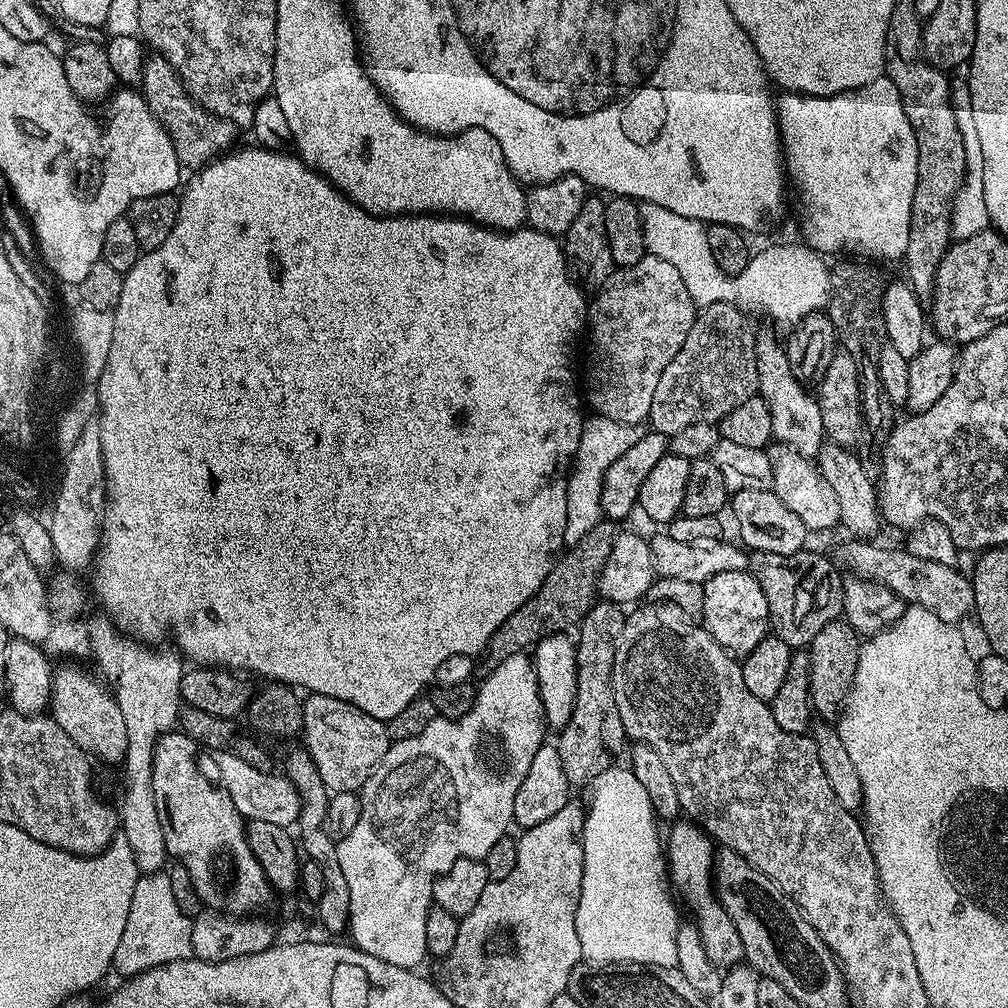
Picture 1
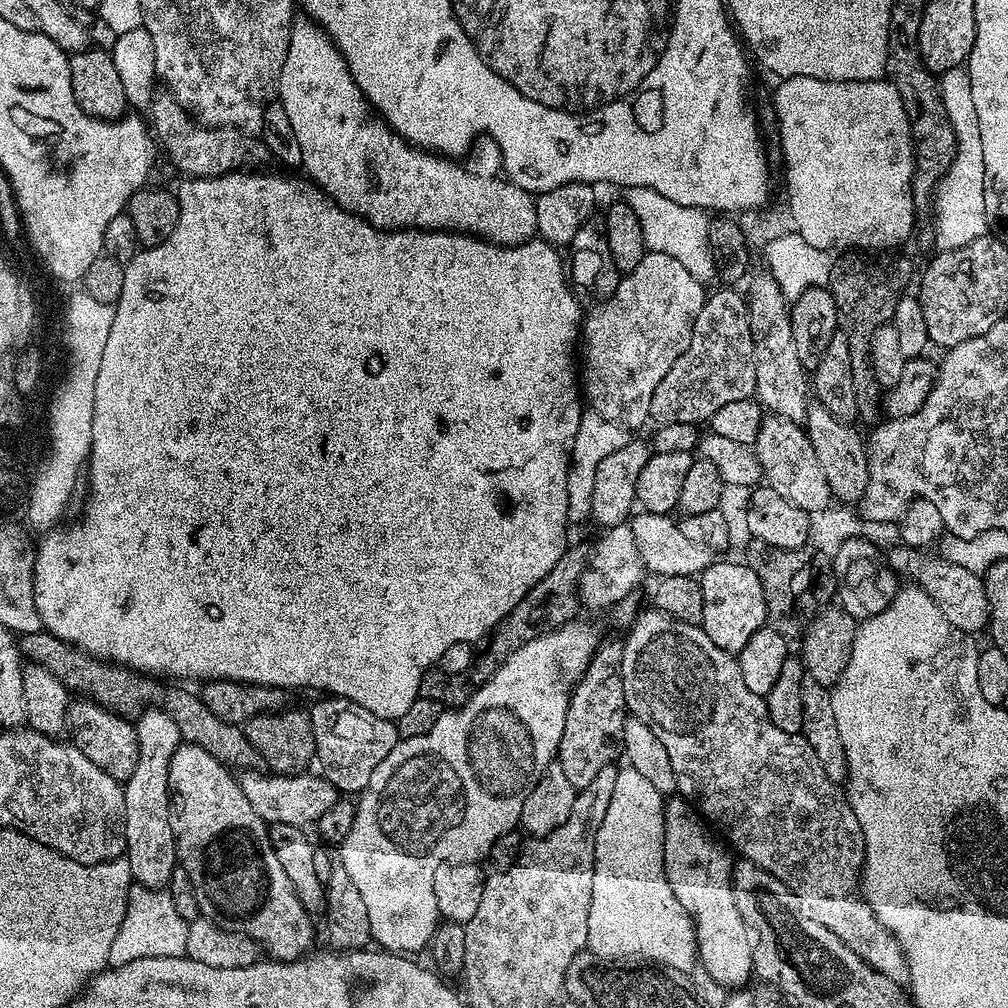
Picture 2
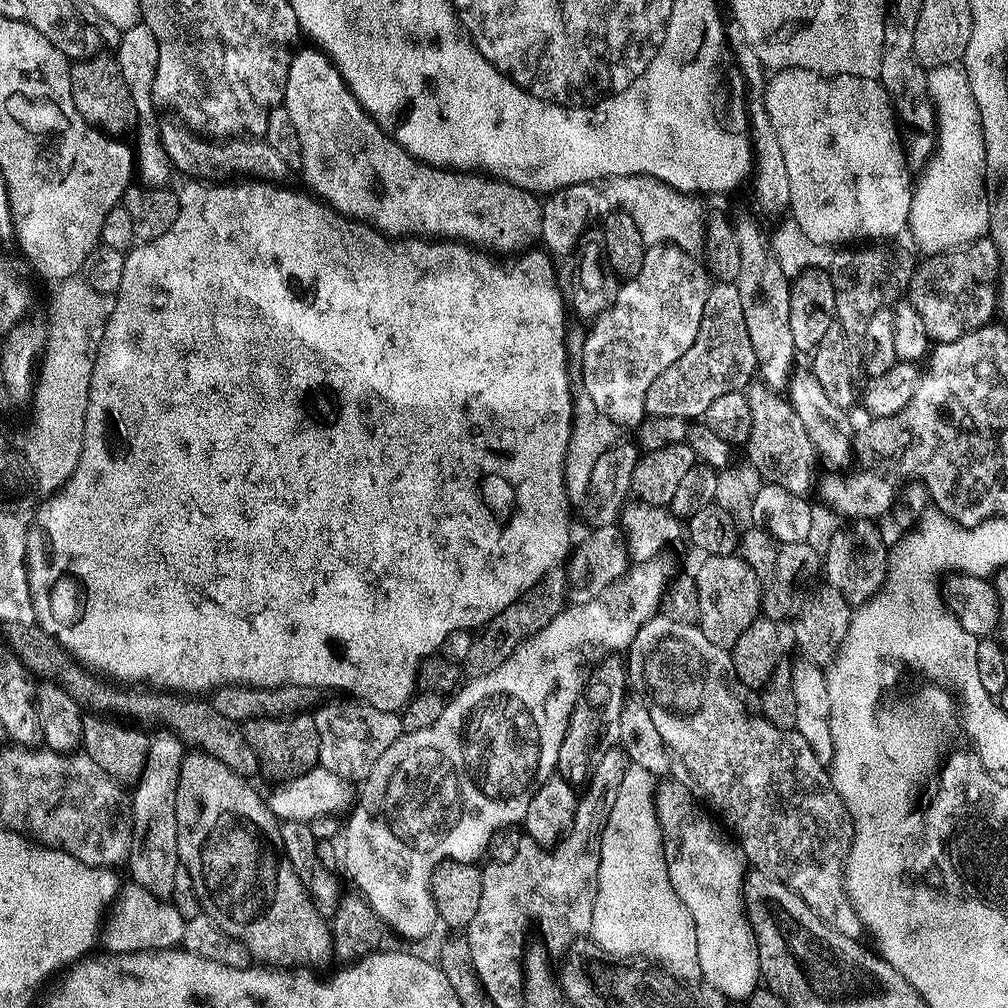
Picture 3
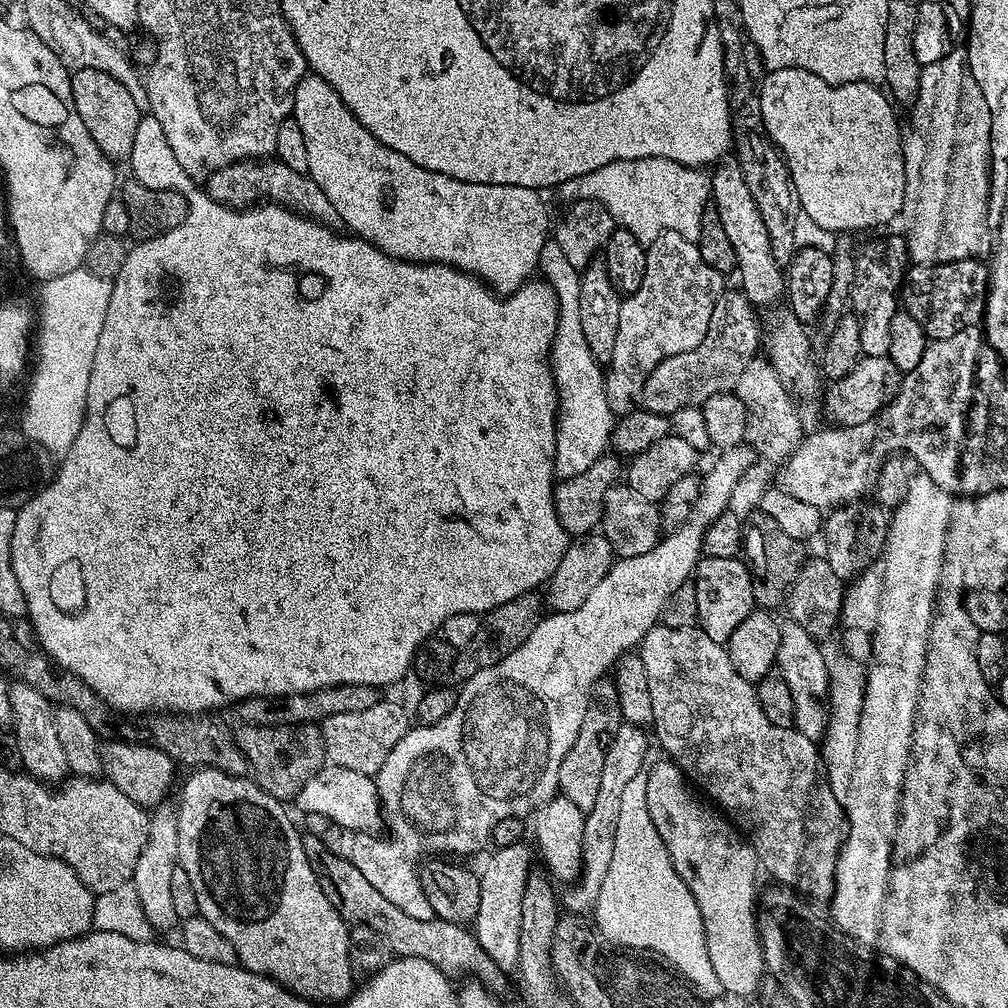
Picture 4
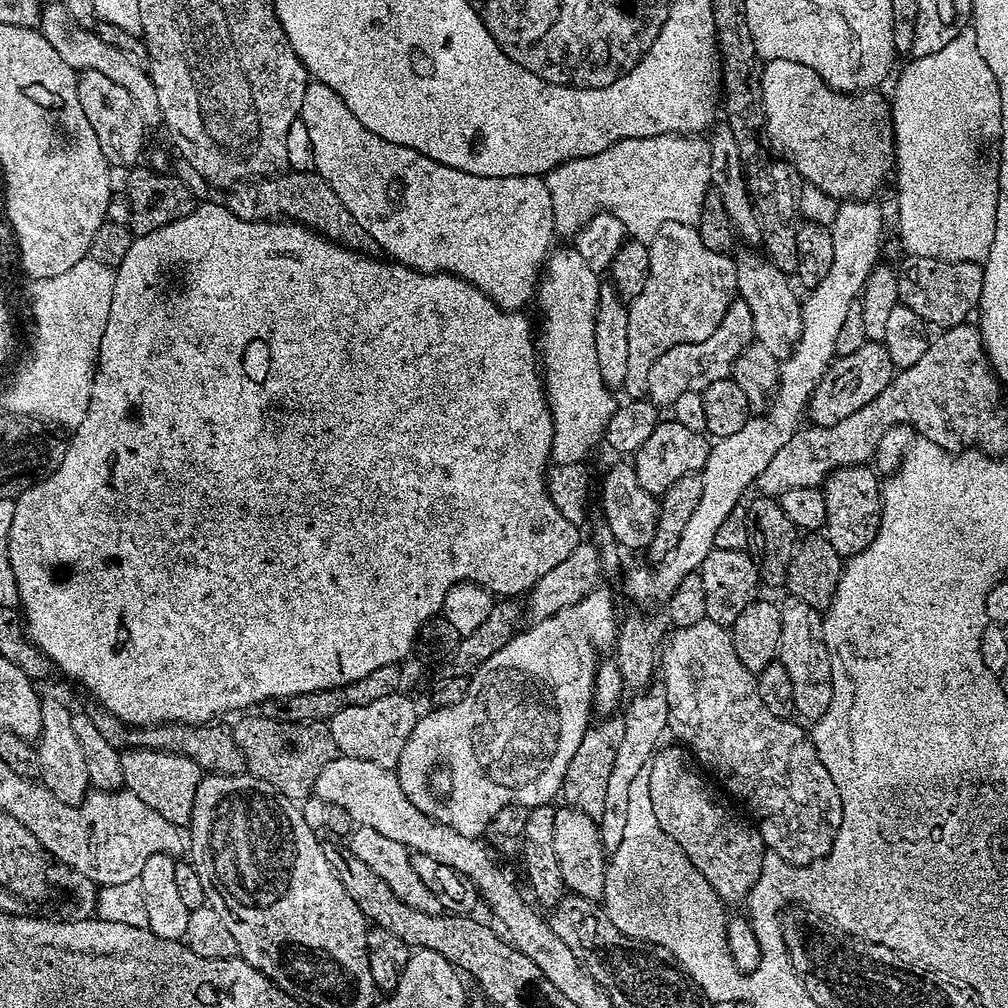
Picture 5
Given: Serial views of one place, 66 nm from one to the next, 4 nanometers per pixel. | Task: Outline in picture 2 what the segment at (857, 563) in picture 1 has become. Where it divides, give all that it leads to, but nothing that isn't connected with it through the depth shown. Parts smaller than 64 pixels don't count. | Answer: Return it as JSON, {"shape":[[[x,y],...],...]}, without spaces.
{"shape":[[[899,546],[886,556],[887,563],[893,572],[903,574],[909,572],[916,578],[915,583],[923,588],[924,592],[938,602],[942,614],[953,626],[965,634],[980,632],[989,627],[988,619],[988,595],[981,573],[971,572],[957,564],[949,564],[947,559],[919,560],[919,555],[913,554],[907,547]]]}

